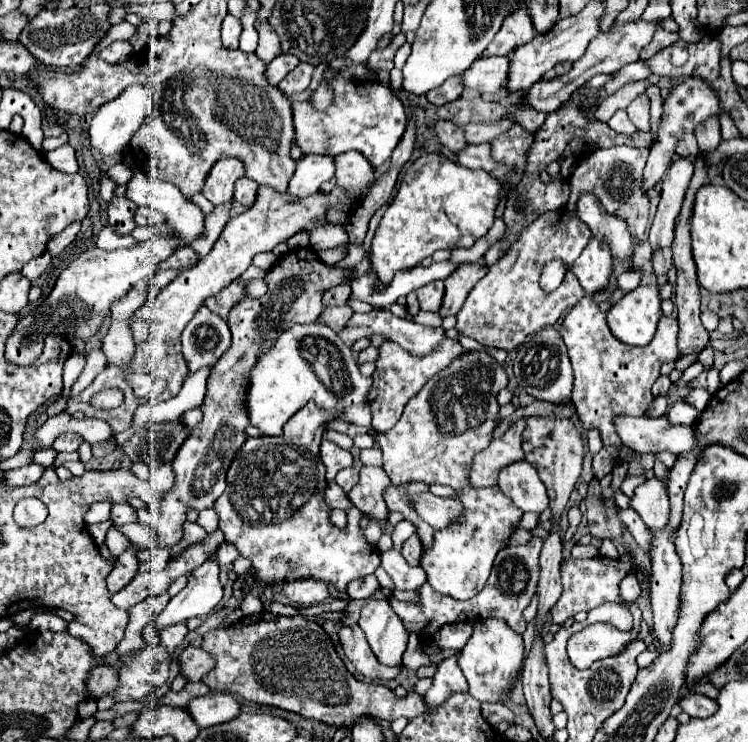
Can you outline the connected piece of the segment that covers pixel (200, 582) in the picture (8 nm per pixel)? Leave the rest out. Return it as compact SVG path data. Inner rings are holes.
M205 561L191 573L187 587L167 603L161 617L153 621L153 627L161 631L163 627L177 621L185 621L191 617L205 617L217 607L221 597L223 587L219 583L219 563Z

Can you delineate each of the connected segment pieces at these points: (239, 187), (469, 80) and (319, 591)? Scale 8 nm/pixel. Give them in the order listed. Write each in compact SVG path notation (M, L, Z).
M241 177L237 183L235 183L235 201L249 207L253 205L255 197L257 197L257 183L253 179L247 179L247 177Z
M479 57L463 75L461 83L467 89L495 95L503 89L509 71L507 57Z
M299 579L299 581L287 581L281 585L281 593L297 605L315 605L325 599L329 599L329 589L323 581L315 579Z

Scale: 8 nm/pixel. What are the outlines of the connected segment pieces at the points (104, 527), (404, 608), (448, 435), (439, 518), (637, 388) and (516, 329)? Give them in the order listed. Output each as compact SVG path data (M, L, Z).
M107 521L107 523L97 523L97 525L91 525L91 527L89 527L89 531L91 531L91 535L93 535L93 541L95 541L97 545L101 545L101 543L105 541L105 535L107 535L109 529L111 529L111 521Z
M533 537L527 545L505 547L501 553L497 553L497 559L495 559L495 565L487 579L485 589L469 601L453 601L451 597L445 597L445 595L433 591L433 587L429 587L427 583L421 589L417 589L417 595L419 595L417 603L397 601L395 597L389 597L387 601L389 601L391 609L403 621L405 629L409 633L415 633L417 637L421 637L421 643L423 641L429 643L431 635L437 633L445 623L453 625L453 623L479 621L479 619L489 619L489 617L503 619L515 633L523 633L525 631L523 611L537 591L537 559L539 559L541 545L543 545L543 539Z
M471 351L453 359L443 371L433 375L423 389L409 399L403 409L401 419L385 433L377 433L375 441L383 451L383 469L389 475L393 485L405 485L413 479L425 481L427 485L441 483L453 489L471 487L465 473L469 473L469 461L473 453L479 453L493 439L493 429L499 425L499 403L497 393L507 387L505 369L487 353L487 351Z
M417 493L411 497L411 505L415 513L429 523L433 529L441 529L441 525L449 525L449 517L457 513L457 501L435 497L433 493Z
M583 297L563 319L561 337L573 365L573 391L571 403L577 407L579 421L585 429L597 427L601 429L603 445L621 447L621 459L639 461L639 453L627 449L617 441L617 433L613 429L615 415L639 415L643 417L645 409L651 405L651 385L659 377L659 369L667 361L675 361L677 357L677 321L673 317L663 317L657 329L657 337L647 347L629 347L613 337L607 327L605 311L591 297Z
M567 209L541 213L519 233L517 241L507 249L507 253L495 265L491 265L489 273L471 289L463 309L457 313L457 331L473 337L485 347L513 351L525 341L527 335L555 325L563 311L571 309L585 295L585 291L581 289L573 271L567 271L563 283L553 293L545 293L539 287L541 269L549 259L555 257L563 259L567 265L573 265L591 237L591 229Z

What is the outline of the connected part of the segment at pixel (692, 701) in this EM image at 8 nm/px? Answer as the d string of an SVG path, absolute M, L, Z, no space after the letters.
M691 693L691 695L683 695L683 699L679 701L679 707L689 715L689 717L709 717L717 705L713 699L699 695L699 693Z

